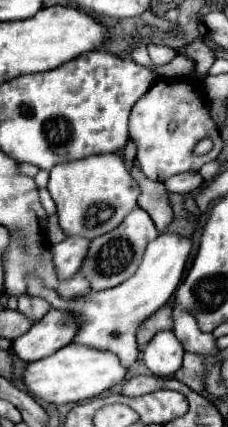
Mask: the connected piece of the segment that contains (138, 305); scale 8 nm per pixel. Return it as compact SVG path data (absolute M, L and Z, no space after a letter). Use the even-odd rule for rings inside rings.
M160 234L156 240L148 244L144 252L144 260L140 262L134 276L130 276L120 286L114 286L110 290L100 290L100 292L88 292L82 298L62 298L56 290L42 286L42 280L30 274L30 278L26 278L28 294L42 296L52 308L66 310L80 318L80 328L72 342L96 350L110 350L118 356L118 360L122 360L122 366L130 368L140 354L136 342L136 330L174 296L174 290L182 280L182 272L190 250L192 250L192 242L188 238L182 238L178 234Z

